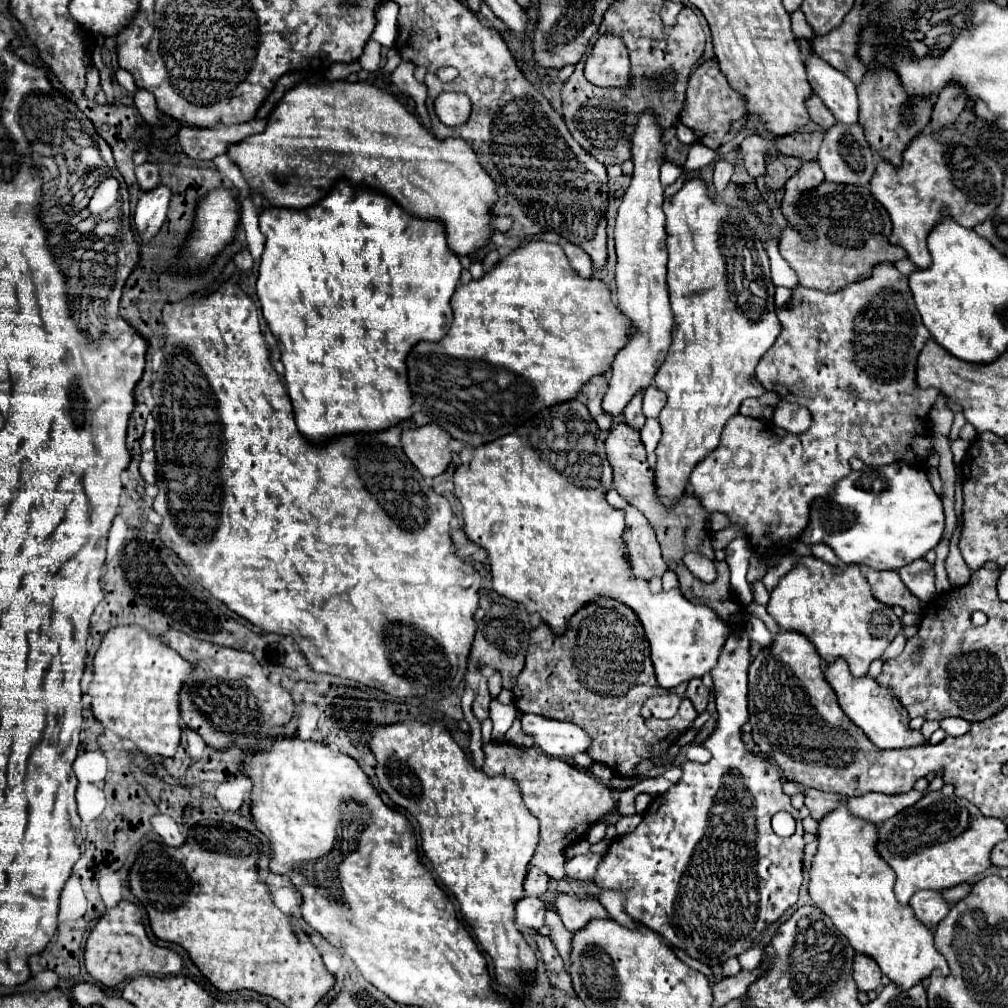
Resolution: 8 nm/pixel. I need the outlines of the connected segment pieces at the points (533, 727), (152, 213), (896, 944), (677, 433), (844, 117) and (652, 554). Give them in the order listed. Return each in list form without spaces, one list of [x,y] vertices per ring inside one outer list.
[[[530,713],[521,719],[521,724],[524,732],[532,734],[534,742],[550,756],[572,760],[576,754],[592,748],[592,738],[580,726],[570,722],[558,722]]]
[[[156,186],[154,190],[142,194],[134,214],[136,232],[142,238],[142,242],[150,242],[164,224],[168,202],[170,202],[168,186]]]
[[[838,804],[818,822],[818,852],[810,866],[808,892],[822,912],[826,912],[834,926],[848,938],[856,952],[874,958],[892,982],[902,988],[928,978],[932,970],[950,974],[946,958],[934,948],[932,930],[928,930],[912,912],[894,896],[894,870],[878,854],[878,826],[854,816],[848,806]]]
[[[700,178],[686,180],[684,186],[678,190],[678,196],[672,196],[672,198],[668,198],[664,202],[664,212],[666,212],[666,218],[668,218],[668,254],[670,254],[668,256],[668,290],[670,290],[670,304],[672,304],[672,310],[674,310],[674,330],[672,330],[672,346],[668,350],[668,356],[666,356],[666,360],[662,362],[662,366],[658,368],[658,372],[654,376],[654,384],[662,392],[666,392],[666,396],[668,396],[668,402],[662,408],[660,416],[658,416],[658,420],[662,424],[662,440],[660,440],[658,448],[656,448],[656,456],[658,456],[656,482],[660,482],[660,486],[656,486],[656,488],[658,488],[660,502],[674,504],[684,494],[692,468],[710,450],[714,450],[718,446],[724,424],[738,412],[742,400],[750,398],[750,396],[762,396],[764,394],[760,382],[754,378],[754,368],[758,366],[758,362],[766,354],[766,350],[772,346],[774,338],[780,334],[780,322],[778,322],[778,318],[774,314],[774,310],[776,310],[776,306],[774,306],[774,284],[770,282],[770,260],[768,260],[768,254],[766,254],[764,244],[760,242],[760,238],[750,228],[750,224],[738,212],[728,208],[728,204],[718,202],[716,198],[710,198],[708,184],[704,180],[700,180]]]
[[[814,52],[806,58],[806,74],[814,94],[822,98],[822,102],[838,122],[858,122],[856,86],[850,78],[846,78],[842,72],[838,72]]]
[[[626,506],[624,512],[626,512],[626,528],[622,538],[626,542],[626,554],[632,570],[630,574],[642,580],[662,578],[668,566],[662,560],[660,544],[656,540],[650,522],[634,506]]]

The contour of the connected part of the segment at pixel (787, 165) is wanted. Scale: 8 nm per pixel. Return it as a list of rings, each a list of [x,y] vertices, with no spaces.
[[[772,156],[768,158],[768,174],[766,174],[766,184],[774,190],[782,188],[790,174],[800,166],[798,158],[788,158],[788,156]]]

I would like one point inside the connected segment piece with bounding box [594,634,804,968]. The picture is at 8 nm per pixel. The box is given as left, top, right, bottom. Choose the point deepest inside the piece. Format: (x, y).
(744, 877)

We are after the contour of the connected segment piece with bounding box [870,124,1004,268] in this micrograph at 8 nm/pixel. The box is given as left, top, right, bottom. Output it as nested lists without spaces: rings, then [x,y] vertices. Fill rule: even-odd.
[[[950,124],[938,132],[918,134],[904,150],[902,166],[880,160],[870,188],[892,218],[890,242],[902,246],[918,268],[928,268],[930,252],[926,238],[932,226],[942,218],[944,208],[950,208],[950,216],[962,226],[976,226],[996,210],[1002,198],[1002,178],[1002,168],[986,154],[980,154],[976,144]]]

